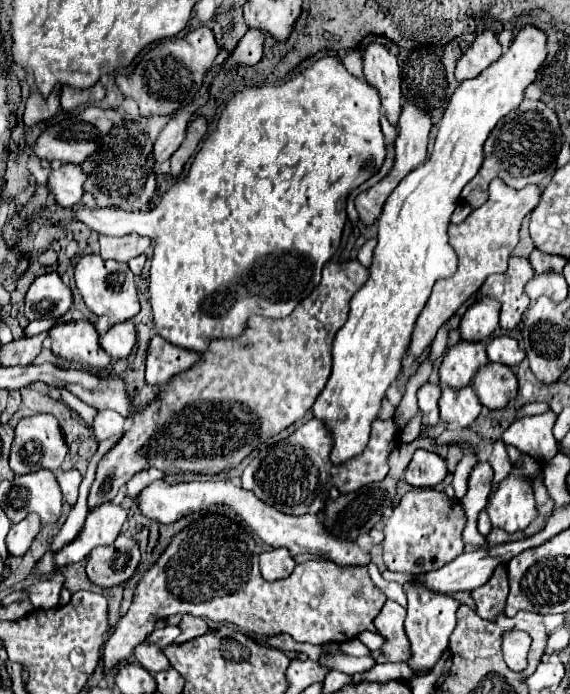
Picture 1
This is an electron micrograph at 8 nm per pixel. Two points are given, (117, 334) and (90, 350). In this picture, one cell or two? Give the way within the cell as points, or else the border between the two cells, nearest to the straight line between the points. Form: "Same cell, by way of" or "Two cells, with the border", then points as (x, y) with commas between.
Two cells, with the border (100, 336), (100, 345), (103, 347), (103, 350), (105, 350), (105, 352), (107, 352), (107, 354), (113, 360)

